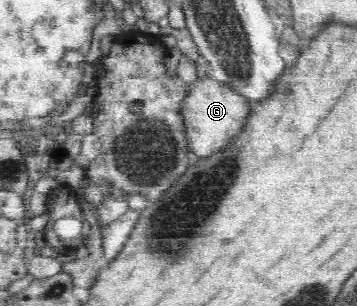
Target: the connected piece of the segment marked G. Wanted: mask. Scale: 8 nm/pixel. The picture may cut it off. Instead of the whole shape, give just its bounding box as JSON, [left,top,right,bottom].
[179,77,252,158]

